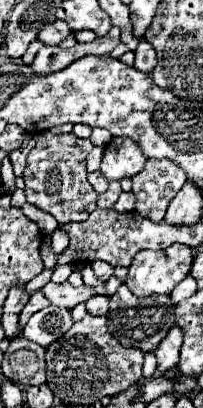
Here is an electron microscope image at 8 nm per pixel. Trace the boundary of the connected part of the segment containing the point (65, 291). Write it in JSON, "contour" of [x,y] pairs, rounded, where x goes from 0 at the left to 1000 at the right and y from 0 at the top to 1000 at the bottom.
{"contour":[[[241,691],[222,706],[212,706],[212,721],[251,735],[251,745],[271,750],[300,750],[320,760],[360,760],[379,745],[399,740],[429,740],[448,725],[458,725],[458,711],[438,701],[389,701],[389,706],[360,706],[350,696],[261,696]]]}

